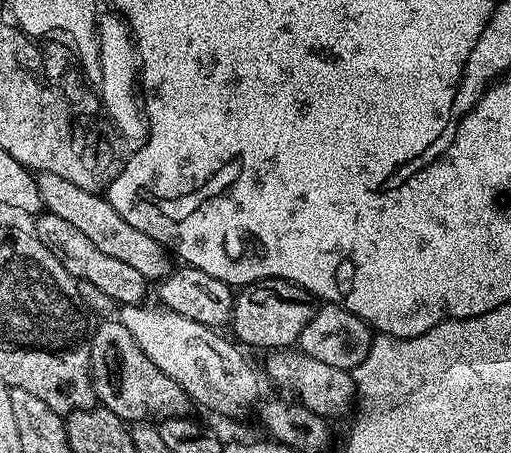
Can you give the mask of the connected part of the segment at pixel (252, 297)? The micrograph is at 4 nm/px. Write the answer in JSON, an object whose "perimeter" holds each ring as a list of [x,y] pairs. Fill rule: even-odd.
{"perimeter":[[[266,278],[235,294],[229,330],[234,341],[244,347],[260,346],[263,352],[291,348],[298,343],[305,324],[313,320],[316,309],[316,299],[305,288],[280,278]]]}

